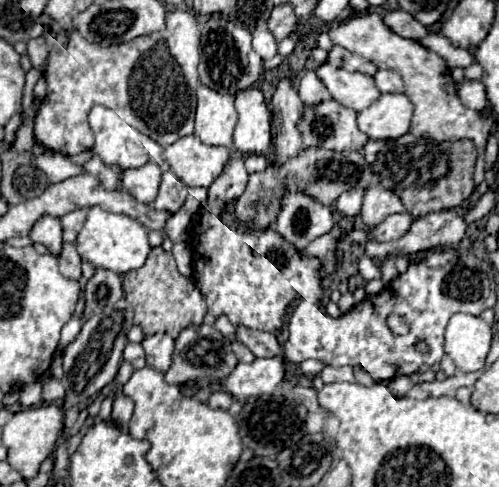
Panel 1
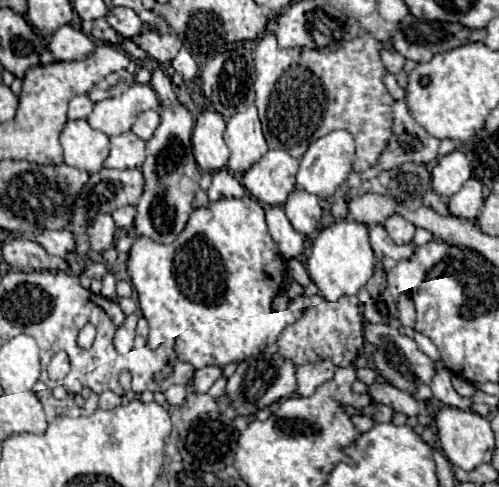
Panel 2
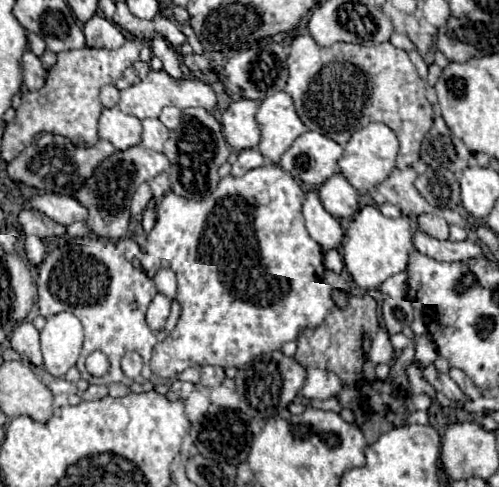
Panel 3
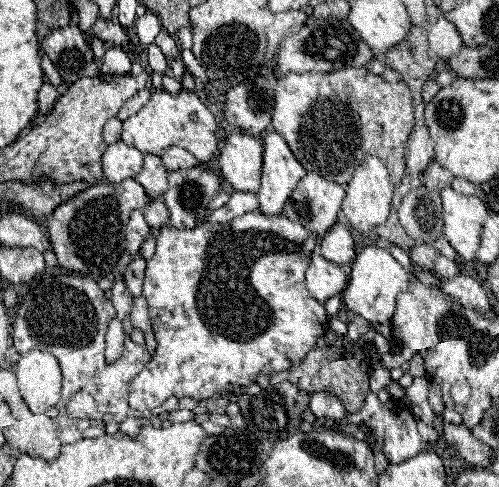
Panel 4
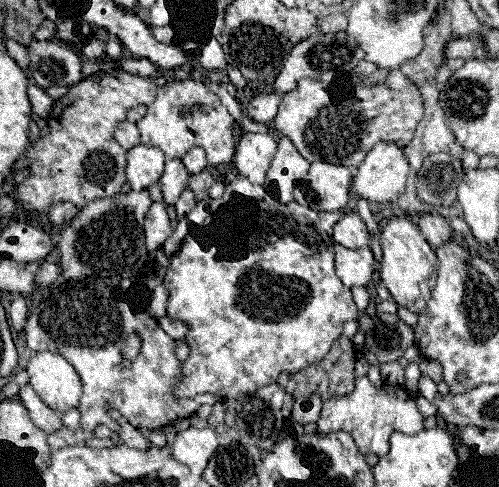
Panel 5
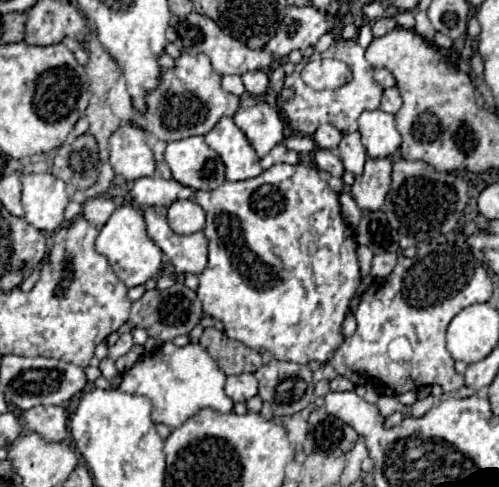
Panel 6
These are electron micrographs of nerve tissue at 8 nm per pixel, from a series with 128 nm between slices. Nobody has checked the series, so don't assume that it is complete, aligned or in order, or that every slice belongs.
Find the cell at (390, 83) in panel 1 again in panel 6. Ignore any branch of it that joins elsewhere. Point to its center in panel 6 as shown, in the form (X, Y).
(391, 100)

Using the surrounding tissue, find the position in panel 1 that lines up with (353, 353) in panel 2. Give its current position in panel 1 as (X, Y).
(133, 340)

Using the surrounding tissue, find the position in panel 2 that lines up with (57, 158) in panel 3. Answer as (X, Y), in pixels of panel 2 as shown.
(26, 193)

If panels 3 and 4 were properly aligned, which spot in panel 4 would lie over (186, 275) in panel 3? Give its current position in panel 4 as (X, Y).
(159, 306)

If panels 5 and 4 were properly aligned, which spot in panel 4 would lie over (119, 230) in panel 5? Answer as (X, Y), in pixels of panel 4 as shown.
(102, 229)

